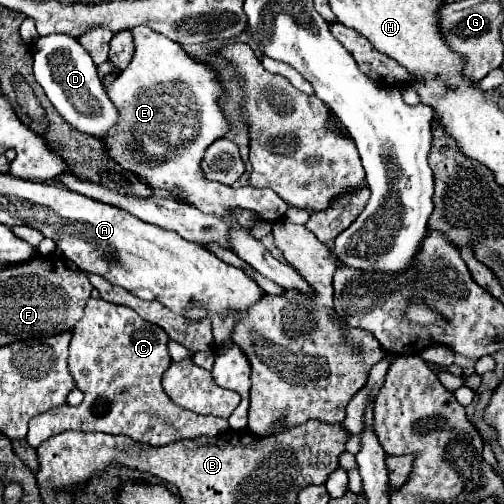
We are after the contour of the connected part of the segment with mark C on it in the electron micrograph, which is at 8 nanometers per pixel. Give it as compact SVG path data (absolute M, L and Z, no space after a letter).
M92 297L86 303L84 317L72 329L68 357L68 371L72 371L76 387L84 393L84 401L78 407L60 405L32 417L26 435L28 443L32 447L40 447L42 441L68 429L126 435L152 447L164 447L182 439L216 437L224 433L224 419L186 411L172 403L172 399L164 393L160 379L170 361L168 335L162 327L144 321L130 307Z

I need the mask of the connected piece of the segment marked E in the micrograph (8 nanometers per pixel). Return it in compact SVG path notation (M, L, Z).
M136 27L132 33L136 53L124 73L106 87L108 99L120 113L116 129L102 139L106 157L118 163L122 171L134 173L154 191L164 191L202 213L228 219L234 211L248 209L260 213L264 221L280 221L288 205L272 189L232 189L204 177L200 167L204 149L208 149L212 141L222 139L230 129L220 103L226 93L218 81L218 73L210 65L190 57L178 43L154 33L150 27Z

